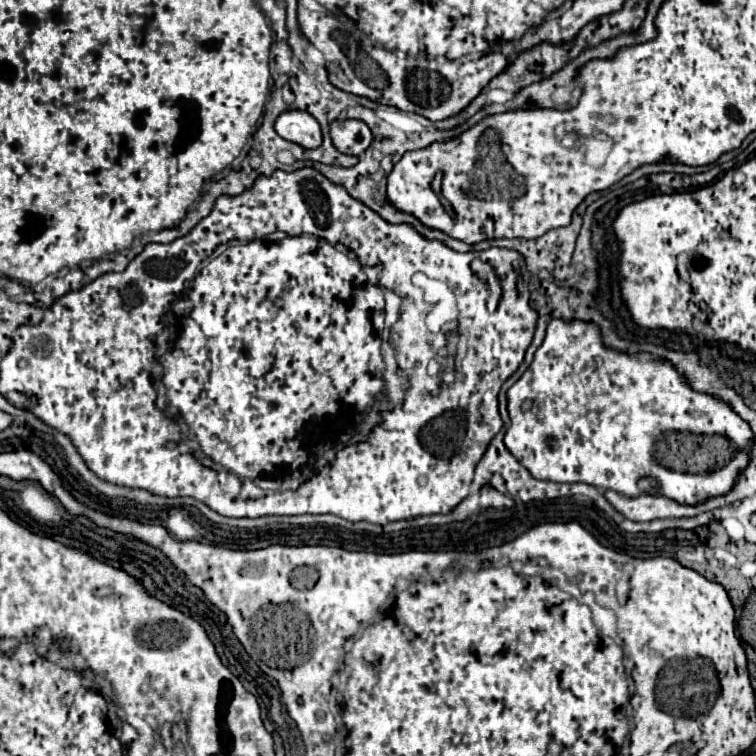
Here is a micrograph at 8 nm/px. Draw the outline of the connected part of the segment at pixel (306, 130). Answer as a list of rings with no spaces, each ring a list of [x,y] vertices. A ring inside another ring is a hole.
[[[286,110],[276,120],[276,132],[304,148],[318,148],[322,144],[322,132],[318,120],[304,110]]]

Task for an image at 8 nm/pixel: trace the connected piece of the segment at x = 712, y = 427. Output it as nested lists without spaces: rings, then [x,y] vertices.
[[[550,320],[546,338],[536,350],[532,364],[508,390],[508,412],[512,424],[506,430],[504,444],[534,478],[584,482],[602,490],[614,490],[628,498],[644,494],[644,486],[638,484],[644,478],[650,482],[648,494],[660,494],[686,506],[698,506],[708,498],[724,496],[746,470],[750,448],[754,446],[750,424],[742,420],[728,402],[706,392],[696,392],[684,374],[668,360],[652,354],[630,356],[604,346],[600,328],[584,320]]]

